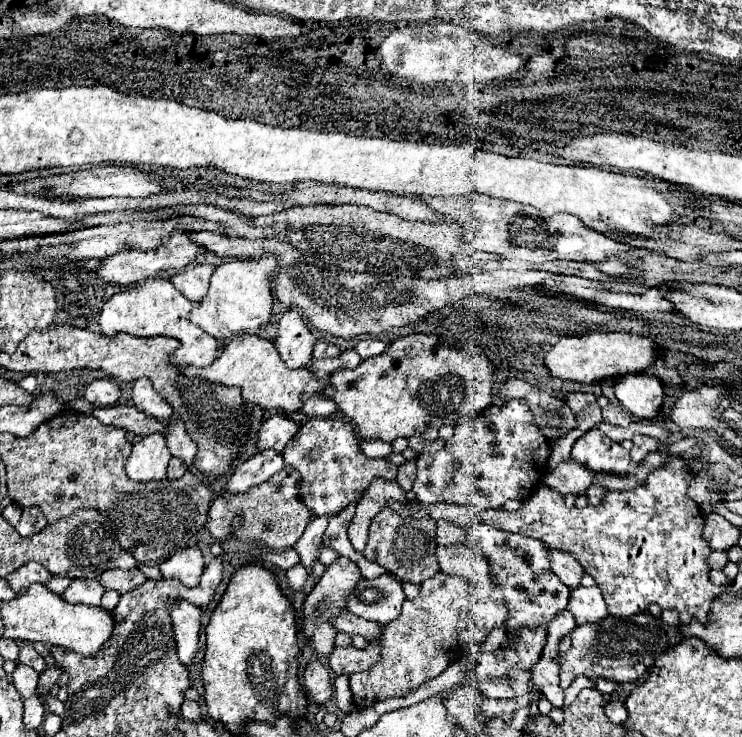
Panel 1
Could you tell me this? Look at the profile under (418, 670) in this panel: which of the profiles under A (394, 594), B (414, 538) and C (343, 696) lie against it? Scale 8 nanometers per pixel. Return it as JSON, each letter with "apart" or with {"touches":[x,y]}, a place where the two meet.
{"A":{"touches":[398,615]},"B":{"touches":[429,577]},"C":{"touches":[351,692]}}

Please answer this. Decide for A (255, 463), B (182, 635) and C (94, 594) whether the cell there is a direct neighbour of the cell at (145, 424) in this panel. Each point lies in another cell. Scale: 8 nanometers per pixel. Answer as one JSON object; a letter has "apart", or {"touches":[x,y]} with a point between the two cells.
{"A":"apart","B":"apart","C":"apart"}

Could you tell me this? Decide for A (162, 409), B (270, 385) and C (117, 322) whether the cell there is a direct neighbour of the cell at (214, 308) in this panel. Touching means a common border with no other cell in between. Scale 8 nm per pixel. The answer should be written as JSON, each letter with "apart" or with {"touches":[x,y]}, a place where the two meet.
{"A":"apart","B":{"touches":[241,334]},"C":{"touches":[199,326]}}

